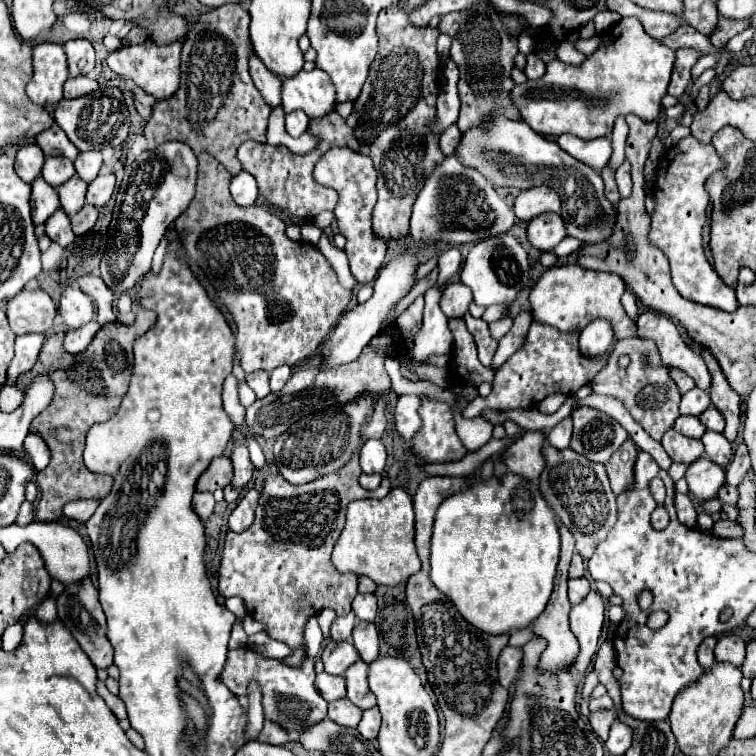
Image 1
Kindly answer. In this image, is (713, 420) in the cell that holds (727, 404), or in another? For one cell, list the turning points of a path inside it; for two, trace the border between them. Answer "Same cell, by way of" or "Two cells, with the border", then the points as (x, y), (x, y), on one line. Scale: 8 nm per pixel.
Two cells, with the border (712, 406), (715, 406), (722, 413), (722, 416), (725, 417), (726, 427), (723, 432)

